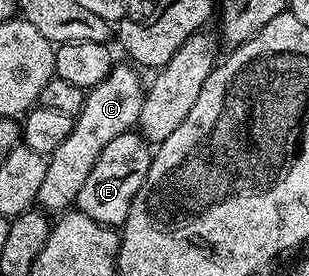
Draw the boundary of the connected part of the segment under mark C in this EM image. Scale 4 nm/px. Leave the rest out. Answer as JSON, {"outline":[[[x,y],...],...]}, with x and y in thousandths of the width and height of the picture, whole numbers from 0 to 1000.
{"outline":[[[372,232],[346,279],[278,337],[278,370],[239,428],[220,504],[207,504],[207,518],[194,518],[194,533],[159,558],[120,725],[120,739],[152,775],[197,779],[217,768],[249,732],[259,678],[272,678],[272,649],[285,649],[298,605],[311,605],[324,547],[337,547],[337,533],[350,533],[375,489],[401,489],[443,457],[466,348],[466,293],[447,283],[450,254],[430,232],[405,232]]]}

